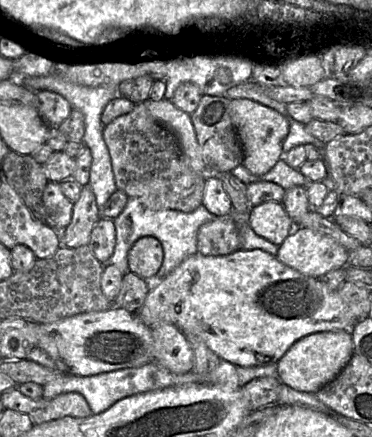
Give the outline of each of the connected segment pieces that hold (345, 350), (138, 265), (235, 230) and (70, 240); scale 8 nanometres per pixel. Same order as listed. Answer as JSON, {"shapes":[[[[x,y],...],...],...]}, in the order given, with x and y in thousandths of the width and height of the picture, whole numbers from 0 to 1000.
{"shapes":[[[[944,757],[852,760],[793,783],[745,828],[745,865],[780,888],[849,899],[914,856],[949,810]]],[[[411,540],[379,542],[347,572],[347,622],[390,641],[409,638],[430,618],[438,588],[438,568],[422,545]]],[[[621,487],[548,510],[530,535],[530,577],[551,586],[618,581],[645,565],[640,506],[669,508],[669,492]]],[[[226,423],[212,453],[196,465],[185,513],[161,531],[161,565],[237,561],[247,524],[266,499],[255,444],[239,423]]]]}

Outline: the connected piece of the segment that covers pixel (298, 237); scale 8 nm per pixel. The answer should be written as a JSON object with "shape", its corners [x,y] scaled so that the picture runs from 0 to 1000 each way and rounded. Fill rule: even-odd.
{"shape":[[[793,519],[750,563],[742,588],[823,632],[858,636],[890,618],[927,611],[935,572],[839,524]]]}

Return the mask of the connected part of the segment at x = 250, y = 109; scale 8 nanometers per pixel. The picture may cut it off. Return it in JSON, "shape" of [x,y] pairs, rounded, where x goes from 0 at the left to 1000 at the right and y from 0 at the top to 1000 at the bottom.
{"shape":[[[624,227],[621,265],[653,341],[651,378],[688,403],[712,398],[755,359],[777,300],[774,272],[747,254],[667,227]]]}

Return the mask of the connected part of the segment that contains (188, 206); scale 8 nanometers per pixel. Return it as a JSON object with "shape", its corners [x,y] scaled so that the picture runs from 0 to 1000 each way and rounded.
{"shape":[[[390,236],[366,238],[352,256],[282,286],[277,316],[293,343],[315,432],[339,442],[344,451],[368,453],[387,471],[414,483],[462,478],[511,487],[543,469],[551,400],[511,384],[470,304],[422,277],[398,256]]]}

